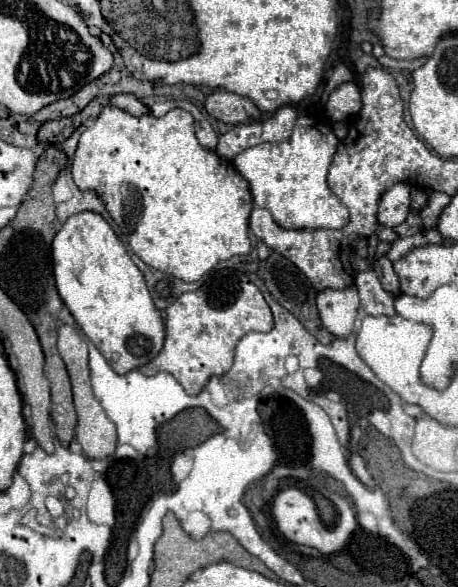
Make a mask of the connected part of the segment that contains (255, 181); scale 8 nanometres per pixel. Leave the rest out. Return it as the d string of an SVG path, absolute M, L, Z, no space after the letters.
M302 107L298 109L298 121L294 125L292 137L288 141L282 143L262 143L256 147L250 147L246 151L242 151L240 155L234 157L234 167L238 169L238 173L250 183L250 191L254 197L254 205L268 209L274 217L274 221L284 227L284 229L342 229L348 225L348 209L340 203L340 199L332 193L334 191L334 181L330 181L330 169L328 167L332 163L332 155L336 153L336 147L340 145L339 141L344 139L336 139L336 135L332 133L332 127L324 121L318 121L310 115L306 115L302 111Z

